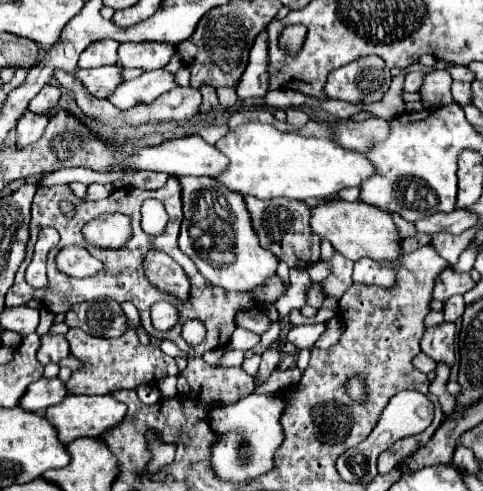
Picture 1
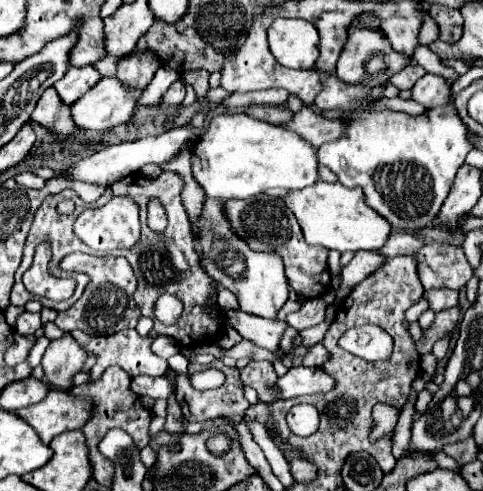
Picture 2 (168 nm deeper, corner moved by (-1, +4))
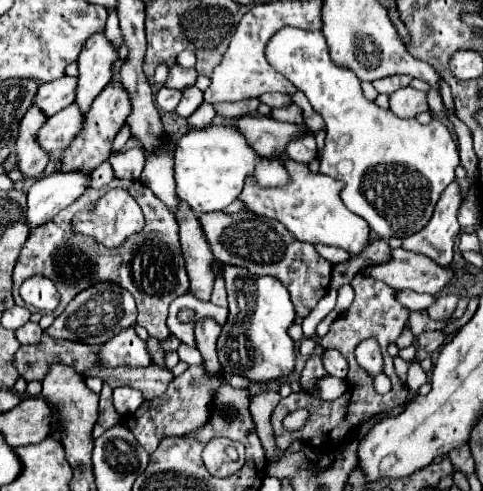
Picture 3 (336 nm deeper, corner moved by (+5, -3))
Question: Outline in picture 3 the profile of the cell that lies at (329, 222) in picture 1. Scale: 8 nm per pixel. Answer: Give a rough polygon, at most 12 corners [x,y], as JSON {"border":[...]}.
{"border":[[272,155],[290,179],[248,177],[244,209],[280,221],[298,241],[350,255],[370,229],[340,199],[342,181]]}

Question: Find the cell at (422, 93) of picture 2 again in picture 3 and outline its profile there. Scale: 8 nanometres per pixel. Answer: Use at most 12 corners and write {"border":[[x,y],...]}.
{"border":[[412,87],[390,95],[390,111],[400,119],[428,111],[426,93]]}

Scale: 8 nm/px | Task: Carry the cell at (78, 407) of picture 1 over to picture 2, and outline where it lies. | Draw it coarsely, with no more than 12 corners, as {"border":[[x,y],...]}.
{"border":[[52,390],[16,414],[40,440],[80,430],[94,416],[94,400]]}

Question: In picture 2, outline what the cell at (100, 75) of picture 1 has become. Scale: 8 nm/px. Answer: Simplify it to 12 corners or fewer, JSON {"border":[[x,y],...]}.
{"border":[[70,66],[54,84],[62,102],[74,104],[102,76],[94,66]]}

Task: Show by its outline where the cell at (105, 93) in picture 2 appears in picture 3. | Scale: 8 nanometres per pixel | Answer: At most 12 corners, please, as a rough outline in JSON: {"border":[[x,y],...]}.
{"border":[[70,105],[36,133],[44,151],[64,151],[80,129],[82,113]]}

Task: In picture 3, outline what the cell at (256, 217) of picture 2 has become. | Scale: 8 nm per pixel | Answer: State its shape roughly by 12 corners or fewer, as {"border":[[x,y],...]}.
{"border":[[198,213],[214,259],[314,309],[334,265],[282,223]]}

